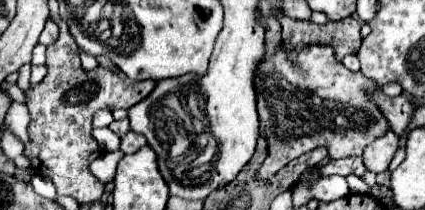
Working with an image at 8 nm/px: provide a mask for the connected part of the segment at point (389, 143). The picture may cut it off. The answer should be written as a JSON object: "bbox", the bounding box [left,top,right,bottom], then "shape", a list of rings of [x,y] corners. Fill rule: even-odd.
{"bbox":[364,131,398,173],"shape":[[[388,131],[386,135],[378,137],[364,151],[364,159],[366,159],[368,171],[374,171],[374,173],[386,171],[390,161],[394,159],[396,151],[398,151],[398,135],[394,131]]]}

